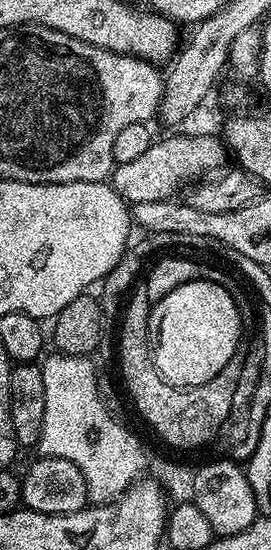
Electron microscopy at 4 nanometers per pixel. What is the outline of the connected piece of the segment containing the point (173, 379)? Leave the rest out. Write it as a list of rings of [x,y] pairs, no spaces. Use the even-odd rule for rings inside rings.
[[[194,280],[190,281],[189,284],[179,286],[178,289],[174,289],[172,293],[167,294],[166,297],[162,297],[161,300],[156,301],[151,308],[150,315],[155,320],[155,323],[157,319],[156,335],[154,331],[154,362],[156,368],[160,376],[175,387],[201,387],[202,385],[206,385],[206,381],[210,381],[210,377],[218,377],[222,365],[226,365],[226,361],[230,361],[230,357],[234,357],[234,353],[241,350],[242,343],[240,343],[240,335],[242,335],[242,328],[238,306],[235,305],[230,293],[222,285],[215,284],[214,281]]]

